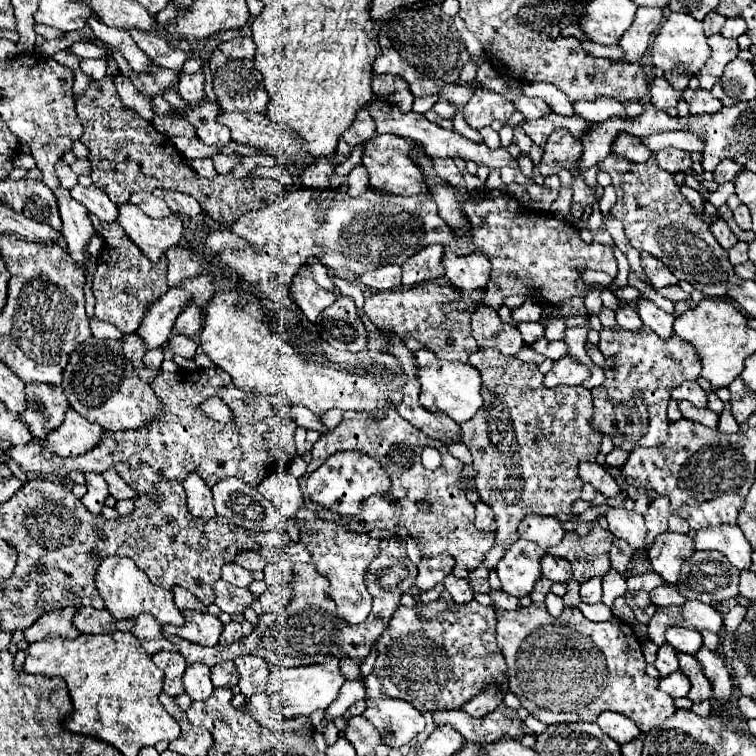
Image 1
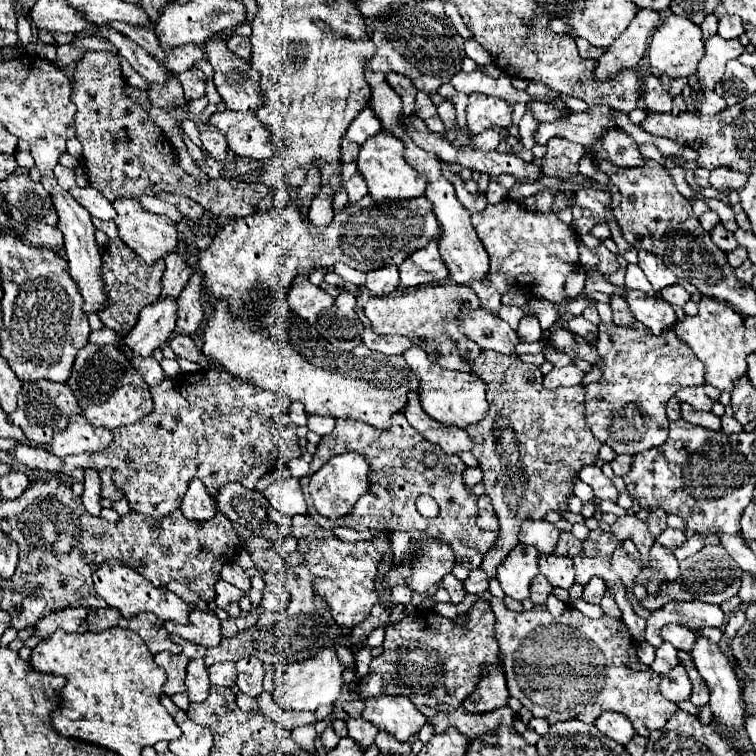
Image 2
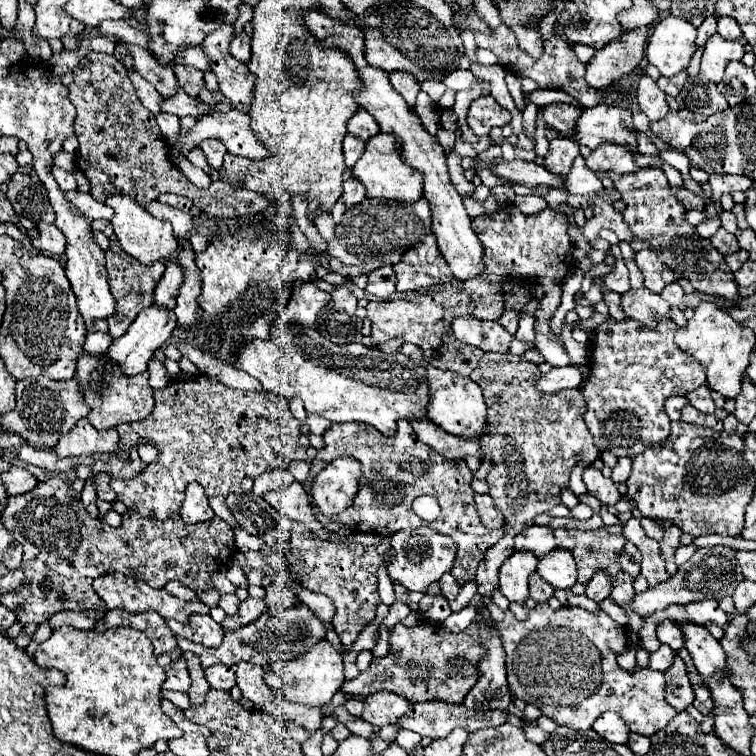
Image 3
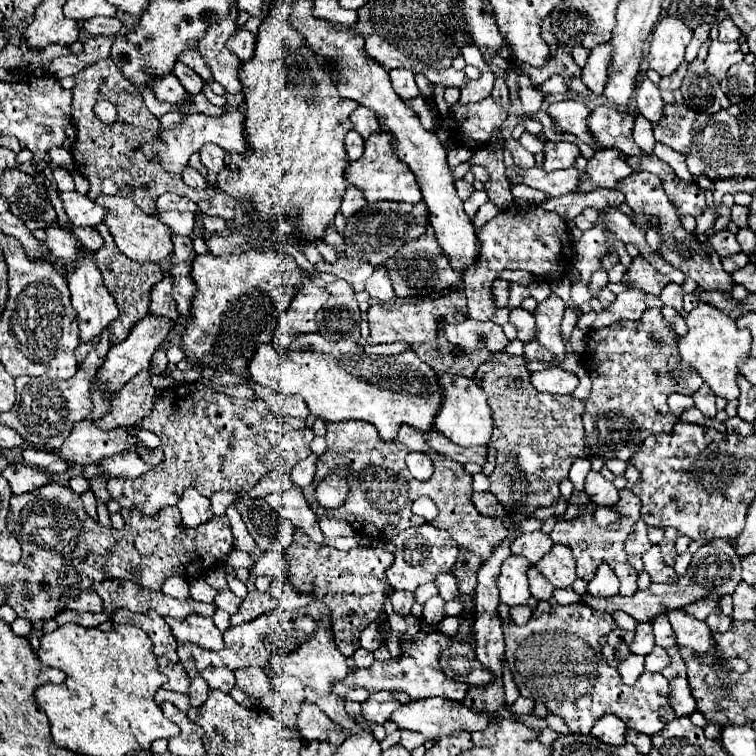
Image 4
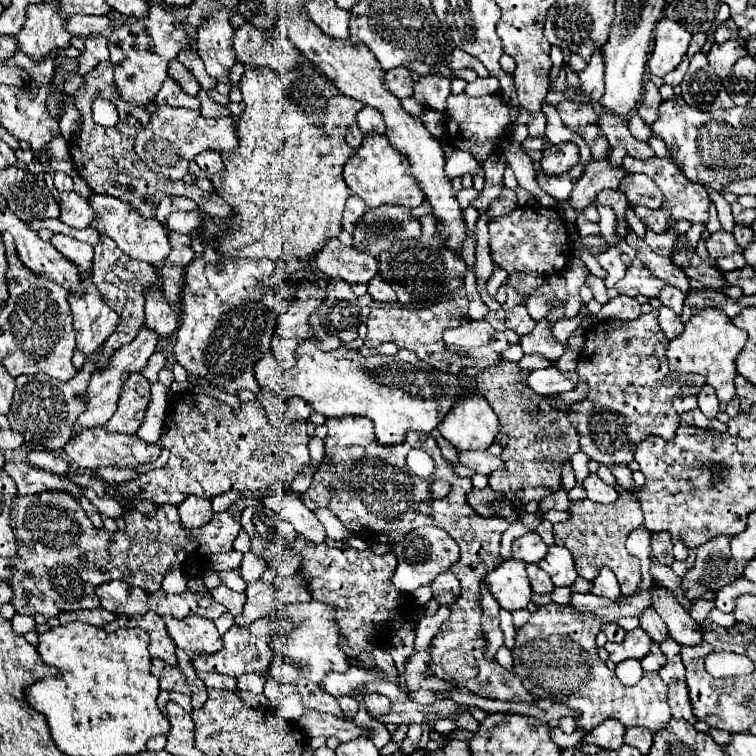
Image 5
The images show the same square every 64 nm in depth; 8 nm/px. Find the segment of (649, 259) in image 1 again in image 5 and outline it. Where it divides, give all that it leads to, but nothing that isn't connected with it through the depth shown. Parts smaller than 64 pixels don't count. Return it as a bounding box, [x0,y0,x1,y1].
[616,260,666,298]

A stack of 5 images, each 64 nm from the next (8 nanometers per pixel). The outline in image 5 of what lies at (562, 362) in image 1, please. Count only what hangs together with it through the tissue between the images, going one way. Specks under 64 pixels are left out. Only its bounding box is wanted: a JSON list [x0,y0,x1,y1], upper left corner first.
[528,366,574,396]

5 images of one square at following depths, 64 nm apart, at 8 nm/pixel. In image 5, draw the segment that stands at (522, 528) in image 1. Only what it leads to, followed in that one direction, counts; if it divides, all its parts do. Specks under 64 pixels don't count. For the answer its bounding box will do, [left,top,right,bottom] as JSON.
[512,532,548,564]

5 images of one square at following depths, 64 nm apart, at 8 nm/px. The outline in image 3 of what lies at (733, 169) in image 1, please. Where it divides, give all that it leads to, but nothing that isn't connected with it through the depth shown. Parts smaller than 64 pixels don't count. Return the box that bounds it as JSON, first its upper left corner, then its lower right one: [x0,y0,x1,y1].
[710,174,752,206]

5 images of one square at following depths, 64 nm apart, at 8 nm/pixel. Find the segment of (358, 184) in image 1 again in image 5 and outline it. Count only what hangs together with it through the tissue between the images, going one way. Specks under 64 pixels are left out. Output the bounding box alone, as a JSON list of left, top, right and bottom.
[342,194,368,232]

